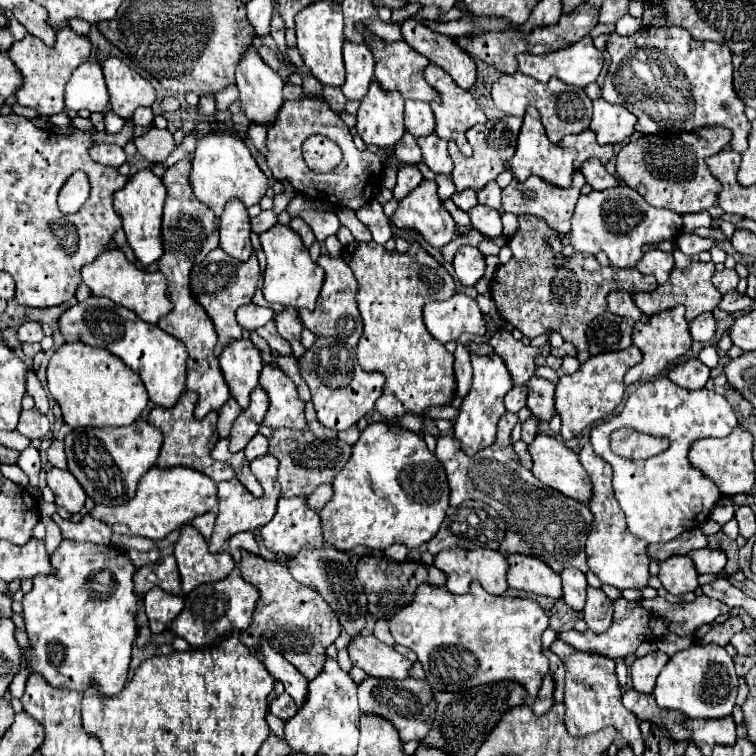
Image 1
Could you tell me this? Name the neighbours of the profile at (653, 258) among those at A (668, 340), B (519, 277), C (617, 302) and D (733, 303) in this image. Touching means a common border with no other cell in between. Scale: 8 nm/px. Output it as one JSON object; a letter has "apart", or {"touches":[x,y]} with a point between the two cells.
{"A":"apart","B":{"touches":[648,275]},"C":"apart","D":"apart"}

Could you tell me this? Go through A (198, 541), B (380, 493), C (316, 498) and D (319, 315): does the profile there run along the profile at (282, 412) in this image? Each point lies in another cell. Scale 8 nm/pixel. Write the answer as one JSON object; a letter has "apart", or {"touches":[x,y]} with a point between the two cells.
{"A":"apart","B":"apart","C":"apart","D":"apart"}

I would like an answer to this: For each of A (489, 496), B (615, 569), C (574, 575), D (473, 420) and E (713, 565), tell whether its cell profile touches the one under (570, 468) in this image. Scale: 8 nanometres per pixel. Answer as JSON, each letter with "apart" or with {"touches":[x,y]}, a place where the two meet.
{"A":{"touches":[555,489]},"B":{"touches":[588,475]},"C":"apart","D":"apart","E":"apart"}

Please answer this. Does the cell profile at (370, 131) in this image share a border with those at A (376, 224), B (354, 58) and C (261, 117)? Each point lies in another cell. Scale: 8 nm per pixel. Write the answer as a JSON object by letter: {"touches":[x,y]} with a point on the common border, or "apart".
{"A":"apart","B":{"touches":[368,90]},"C":"apart"}

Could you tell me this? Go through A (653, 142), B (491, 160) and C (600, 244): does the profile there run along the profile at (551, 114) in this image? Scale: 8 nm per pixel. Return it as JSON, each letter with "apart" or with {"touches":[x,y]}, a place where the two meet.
{"A":"apart","B":{"touches":[512,115]},"C":"apart"}

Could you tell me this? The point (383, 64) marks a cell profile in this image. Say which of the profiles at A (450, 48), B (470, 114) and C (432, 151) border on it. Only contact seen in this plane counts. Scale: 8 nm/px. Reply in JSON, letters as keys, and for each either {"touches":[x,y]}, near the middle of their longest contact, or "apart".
{"A":{"touches":[416,50]},"B":{"touches":[430,85]},"C":"apart"}

